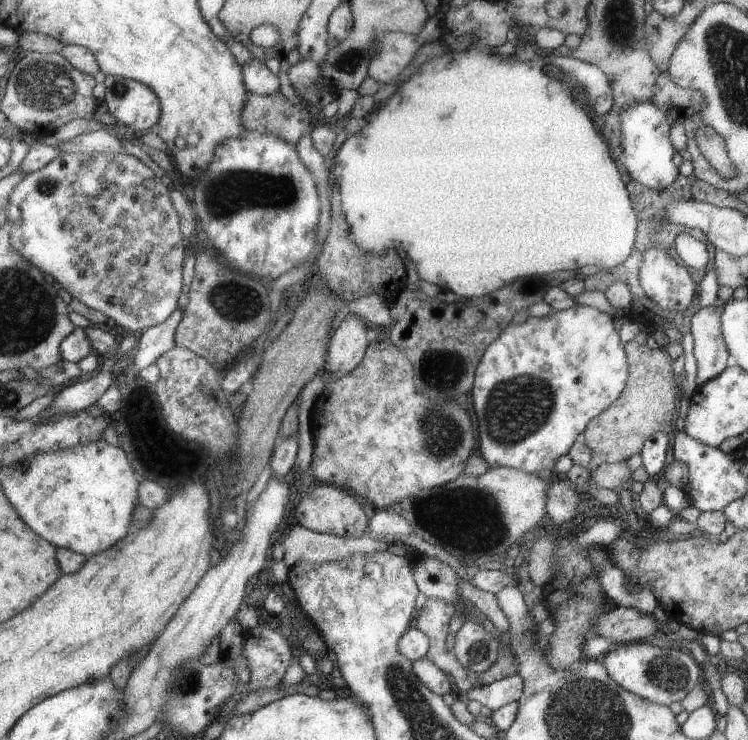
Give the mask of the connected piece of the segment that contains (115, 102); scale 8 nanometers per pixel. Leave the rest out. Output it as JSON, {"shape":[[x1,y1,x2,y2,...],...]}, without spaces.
{"shape":[[107,75,104,103,109,114,116,118,129,135,137,135,158,122,161,105,147,85,119,75]]}

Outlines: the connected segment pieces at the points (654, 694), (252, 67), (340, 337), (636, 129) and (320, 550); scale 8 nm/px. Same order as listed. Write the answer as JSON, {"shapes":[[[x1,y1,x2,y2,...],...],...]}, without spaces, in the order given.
{"shapes":[[[639,642,613,646,603,658,603,664,606,665,611,680,615,680,628,693,663,706,685,698,701,676,701,669,695,660,679,649,661,650,657,646]],[[251,59,242,64,242,81,247,92,256,95,279,93,279,79,260,60]],[[349,313,344,317,341,324,331,332,324,358,324,369,335,379,345,376,345,373,351,372,358,365,358,362,363,358,369,341,369,332,359,315]],[[636,102,621,111,621,140,623,140,623,164,626,177,642,184,644,187,660,191,669,186,677,178,677,170,671,162,673,146,669,142,669,122,667,118,651,104]],[[293,522,293,526,277,537,284,546,282,561,291,568,301,561,325,562,338,561,346,556,362,555,386,550,392,544,390,540,375,541,369,536,342,539,325,533,316,533]]]}

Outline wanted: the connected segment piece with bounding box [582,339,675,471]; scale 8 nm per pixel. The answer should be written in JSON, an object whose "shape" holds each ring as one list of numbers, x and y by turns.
{"shape":[[633,339,626,342,626,355,628,360,629,378,626,380,626,388,622,394,596,417,587,423,582,432,584,443,591,449,592,455,588,462,587,470,591,471,597,468,601,463,614,463,625,461,632,454,637,454,642,450,642,444,646,442,649,436,657,431,667,434,673,425,673,410,675,410,675,382,671,376,671,358,663,349,649,349,645,344,638,344]]}

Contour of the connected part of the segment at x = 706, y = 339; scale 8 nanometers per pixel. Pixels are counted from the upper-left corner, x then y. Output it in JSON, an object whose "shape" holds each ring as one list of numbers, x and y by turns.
{"shape":[[715,301,701,307,690,318,693,348,691,356,696,364,692,378,697,386,717,376,731,363,720,329,723,302]]}

